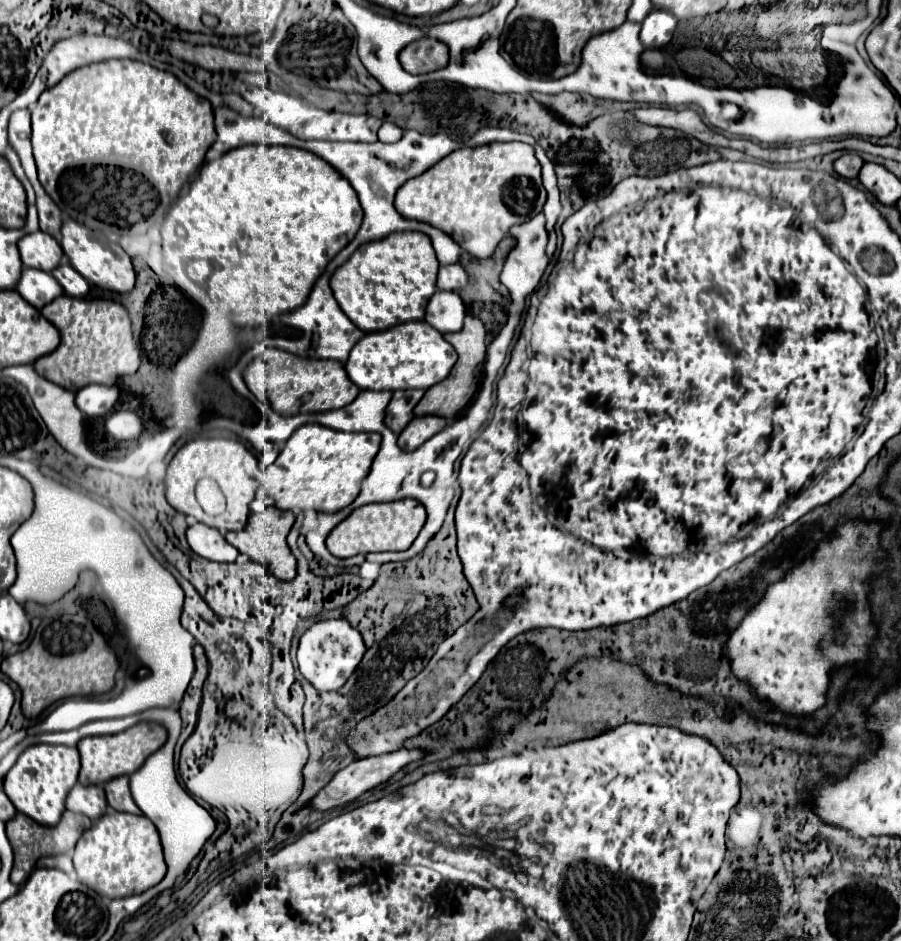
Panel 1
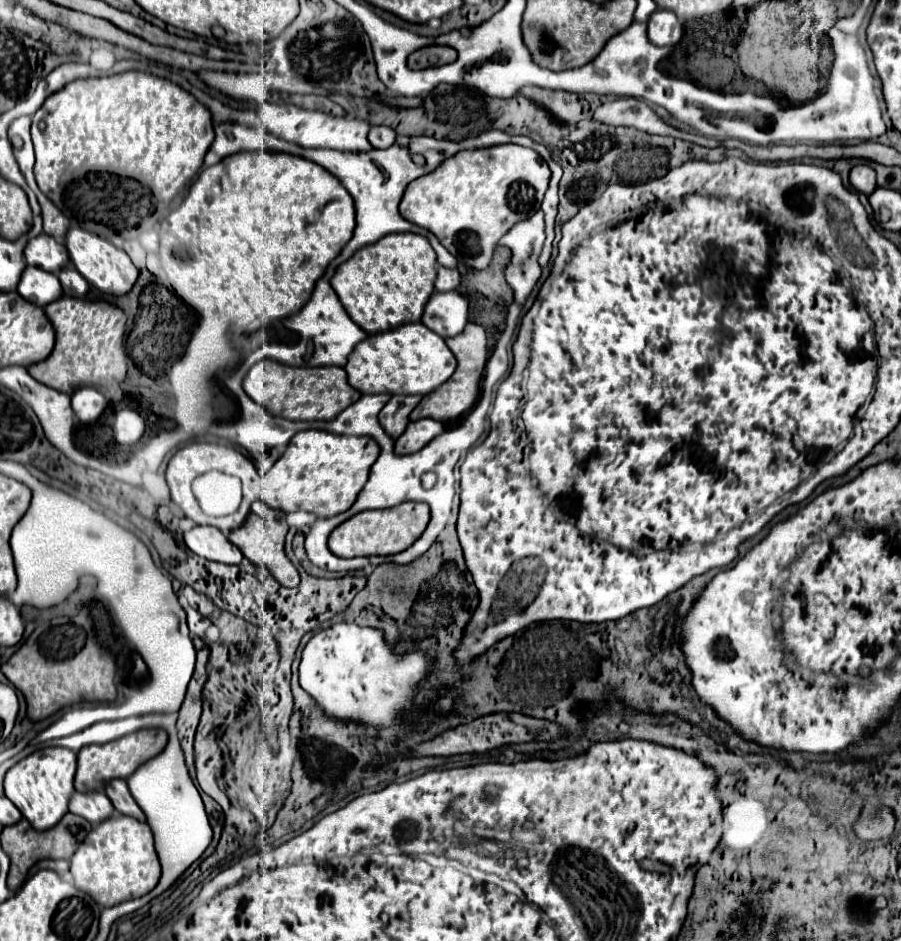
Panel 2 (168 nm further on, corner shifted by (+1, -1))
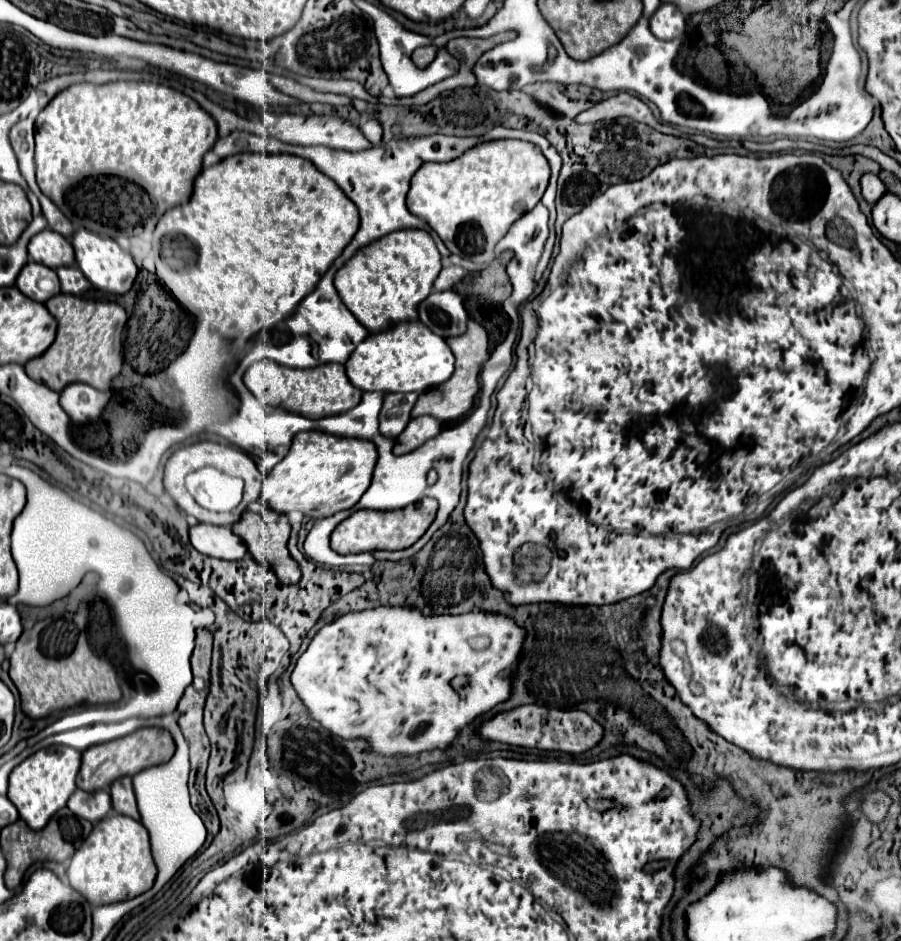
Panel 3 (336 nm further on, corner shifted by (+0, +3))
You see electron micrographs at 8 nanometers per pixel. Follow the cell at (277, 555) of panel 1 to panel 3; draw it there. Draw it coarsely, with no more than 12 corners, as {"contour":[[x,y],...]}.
{"contour":[[244,511],[232,531],[258,563],[268,563],[286,583],[300,581],[300,567],[286,541],[290,523],[274,513]]}

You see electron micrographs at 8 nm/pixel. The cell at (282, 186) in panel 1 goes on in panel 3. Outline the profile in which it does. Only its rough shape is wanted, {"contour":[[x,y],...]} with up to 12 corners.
{"contour":[[308,159],[204,167],[158,281],[226,339],[288,319],[358,231]]}

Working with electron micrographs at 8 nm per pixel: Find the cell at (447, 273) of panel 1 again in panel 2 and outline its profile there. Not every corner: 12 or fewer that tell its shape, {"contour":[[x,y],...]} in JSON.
{"contour":[[439,267],[435,289],[455,291],[459,271]]}

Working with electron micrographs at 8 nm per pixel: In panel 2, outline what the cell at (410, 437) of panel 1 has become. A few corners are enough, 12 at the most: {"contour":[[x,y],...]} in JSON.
{"contour":[[435,419],[411,421],[395,441],[397,455],[423,449],[443,433]]}

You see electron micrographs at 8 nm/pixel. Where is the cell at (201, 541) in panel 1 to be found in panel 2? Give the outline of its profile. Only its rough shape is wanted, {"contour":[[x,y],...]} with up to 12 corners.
{"contour":[[193,527],[185,543],[209,561],[239,565],[243,553],[217,527]]}

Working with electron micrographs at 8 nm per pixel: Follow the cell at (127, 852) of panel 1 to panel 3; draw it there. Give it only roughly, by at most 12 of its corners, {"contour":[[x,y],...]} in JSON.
{"contour":[[120,813],[94,825],[67,875],[92,905],[156,879],[146,827]]}

